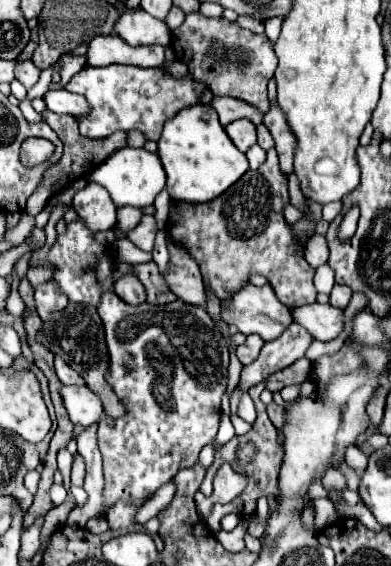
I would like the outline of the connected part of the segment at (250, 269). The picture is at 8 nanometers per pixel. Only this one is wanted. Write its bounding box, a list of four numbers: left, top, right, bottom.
[167,148,315,308]

